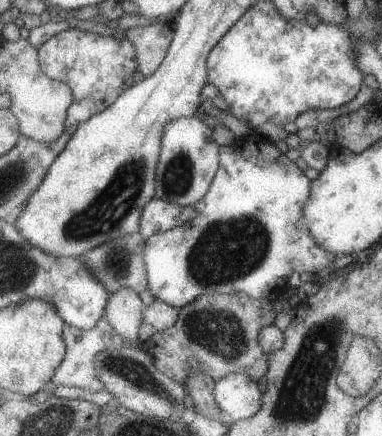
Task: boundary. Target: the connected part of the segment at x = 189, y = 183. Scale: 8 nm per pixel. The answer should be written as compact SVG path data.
M197 116L173 118L163 126L161 152L155 172L155 199L170 204L189 207L199 202L217 173L219 166L219 146L213 139L213 130Z

